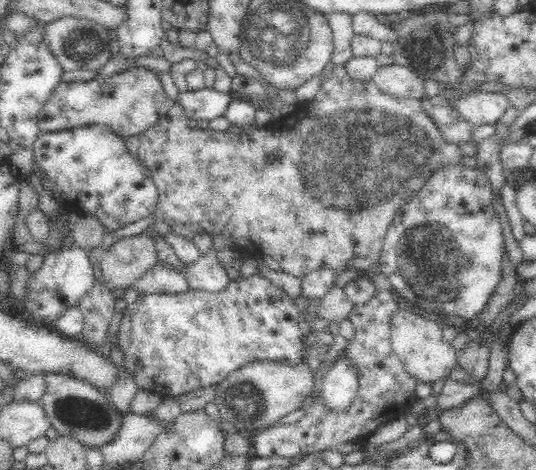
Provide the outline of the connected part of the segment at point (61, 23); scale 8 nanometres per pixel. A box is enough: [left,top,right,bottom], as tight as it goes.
[42,17,110,71]

